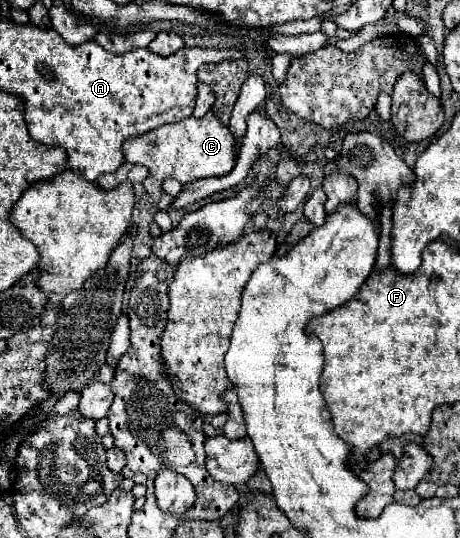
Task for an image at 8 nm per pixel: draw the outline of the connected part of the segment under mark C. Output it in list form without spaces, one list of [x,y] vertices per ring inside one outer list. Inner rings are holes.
[[[208,111],[202,119],[188,117],[124,141],[124,159],[128,163],[148,167],[158,183],[162,183],[166,177],[174,177],[180,183],[190,183],[194,179],[228,175],[234,169],[238,155],[236,137],[228,129],[228,125],[224,125],[212,111]]]

